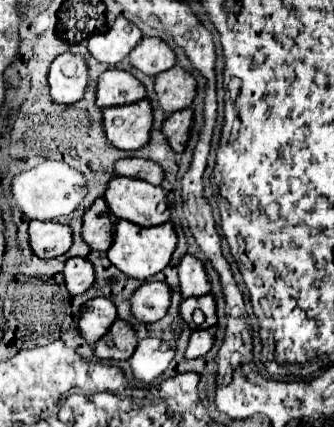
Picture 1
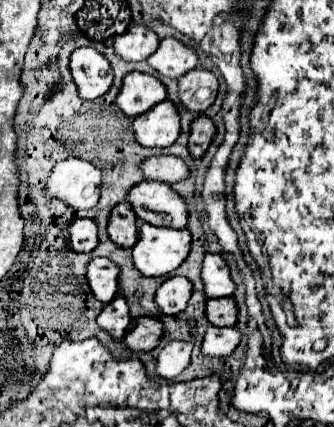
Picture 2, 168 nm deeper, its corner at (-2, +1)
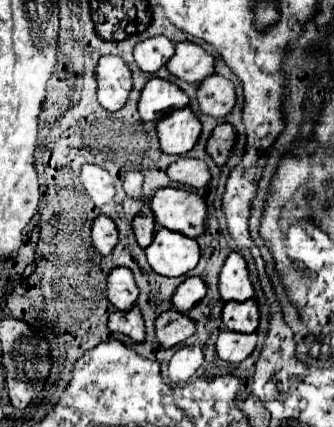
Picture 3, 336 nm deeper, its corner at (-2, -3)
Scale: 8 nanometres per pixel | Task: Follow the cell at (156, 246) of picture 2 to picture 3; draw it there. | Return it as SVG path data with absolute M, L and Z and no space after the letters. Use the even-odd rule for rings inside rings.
M159 229L145 253L153 271L165 277L181 277L199 263L197 241L169 229Z

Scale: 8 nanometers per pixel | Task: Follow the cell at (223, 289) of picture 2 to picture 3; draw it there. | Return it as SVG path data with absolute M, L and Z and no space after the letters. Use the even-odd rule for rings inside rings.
M233 251L219 275L219 293L223 301L247 301L255 295L249 271L247 271L247 261L241 253Z

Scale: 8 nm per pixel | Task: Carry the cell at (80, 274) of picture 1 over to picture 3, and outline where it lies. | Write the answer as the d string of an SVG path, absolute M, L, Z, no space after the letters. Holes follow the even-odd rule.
M115 267L109 273L107 295L109 295L109 301L119 311L129 311L135 305L135 301L139 297L139 287L135 285L133 273L127 267Z

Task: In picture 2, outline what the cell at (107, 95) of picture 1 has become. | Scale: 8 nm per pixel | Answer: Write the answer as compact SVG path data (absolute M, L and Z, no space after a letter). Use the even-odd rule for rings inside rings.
M131 71L123 77L123 85L115 97L115 105L129 117L145 113L151 105L157 105L167 95L165 85L147 73Z

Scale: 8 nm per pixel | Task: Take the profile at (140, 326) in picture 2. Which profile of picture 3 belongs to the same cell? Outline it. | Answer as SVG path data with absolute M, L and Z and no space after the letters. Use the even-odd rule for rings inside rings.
M169 309L167 313L159 315L159 321L155 323L157 337L165 349L183 343L187 337L195 333L195 321L187 313L179 313L175 309Z

